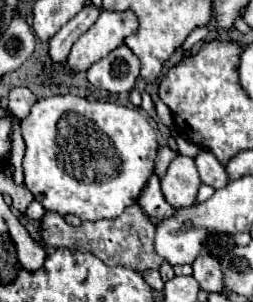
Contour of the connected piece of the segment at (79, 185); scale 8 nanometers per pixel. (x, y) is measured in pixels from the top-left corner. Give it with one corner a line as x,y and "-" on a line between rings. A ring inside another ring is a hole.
53,95
39,99
29,117
21,121
25,139
25,185
33,197
47,209
59,215
77,215
83,221
117,219
129,205
137,203
147,179
153,175
153,161
157,155
157,139
149,119
131,105
117,105
109,101
87,101
75,95

